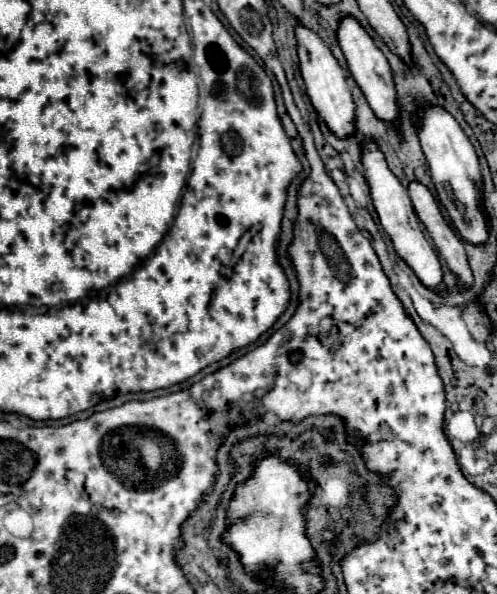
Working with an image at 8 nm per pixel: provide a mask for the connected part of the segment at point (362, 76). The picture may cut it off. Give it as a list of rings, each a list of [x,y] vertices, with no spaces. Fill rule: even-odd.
[[[344,16],[340,18],[340,26],[338,26],[338,42],[340,48],[346,56],[348,62],[348,70],[352,72],[354,80],[358,82],[358,86],[362,88],[370,108],[374,110],[374,114],[380,120],[386,122],[394,122],[398,118],[398,106],[396,106],[396,92],[394,92],[394,80],[392,80],[392,72],[390,72],[390,64],[386,60],[386,56],[382,54],[382,50],[374,44],[372,36],[362,28],[362,24],[354,18],[354,16]]]

